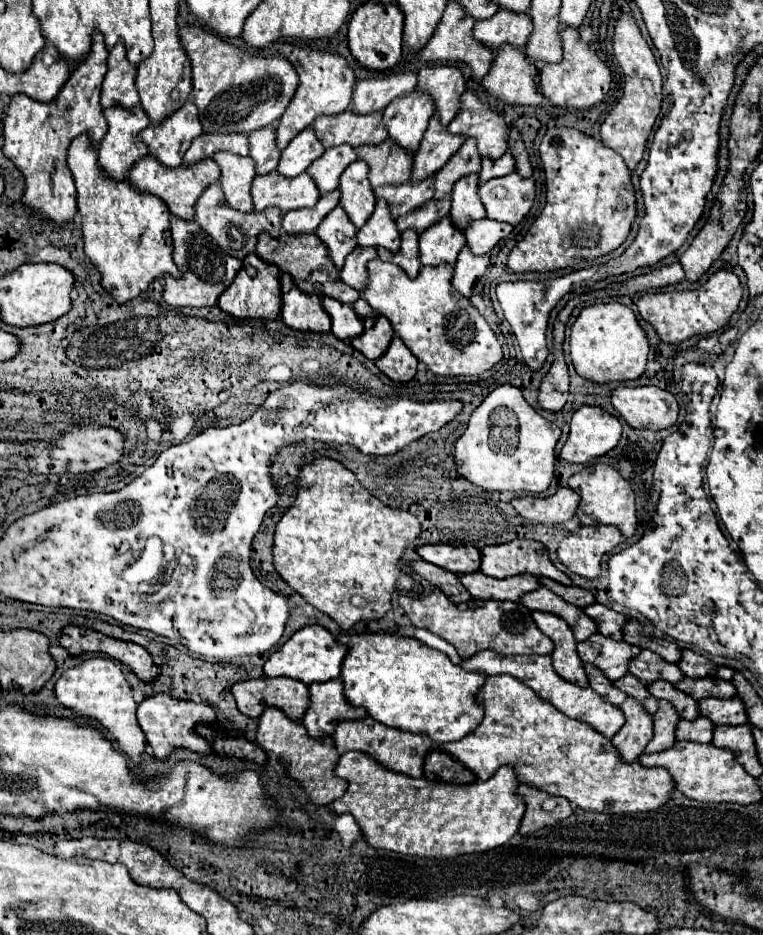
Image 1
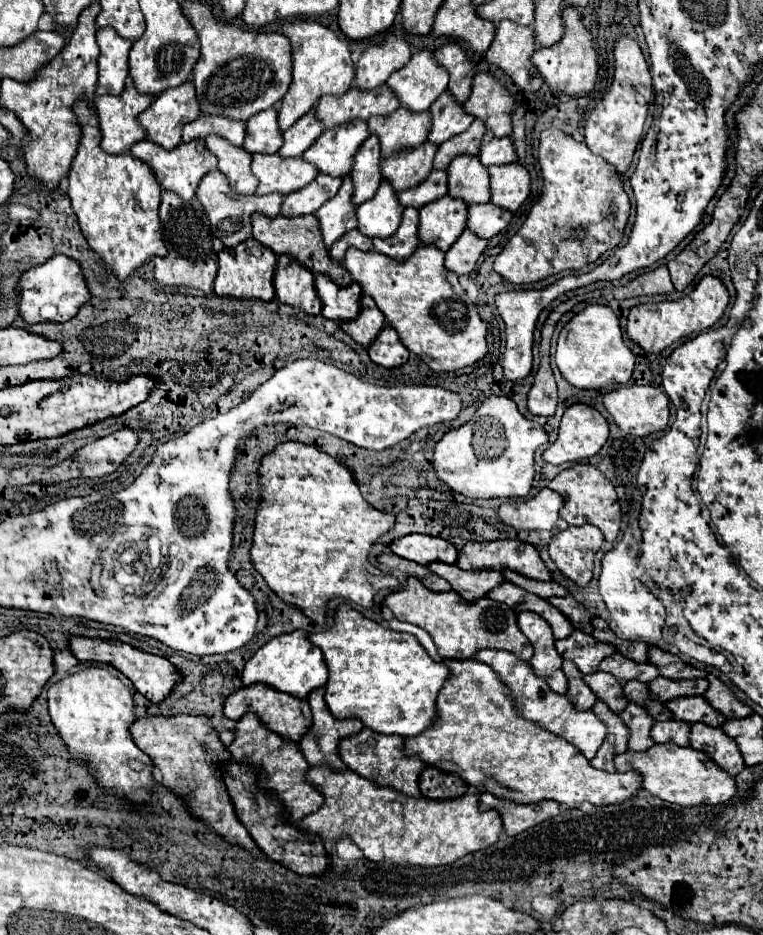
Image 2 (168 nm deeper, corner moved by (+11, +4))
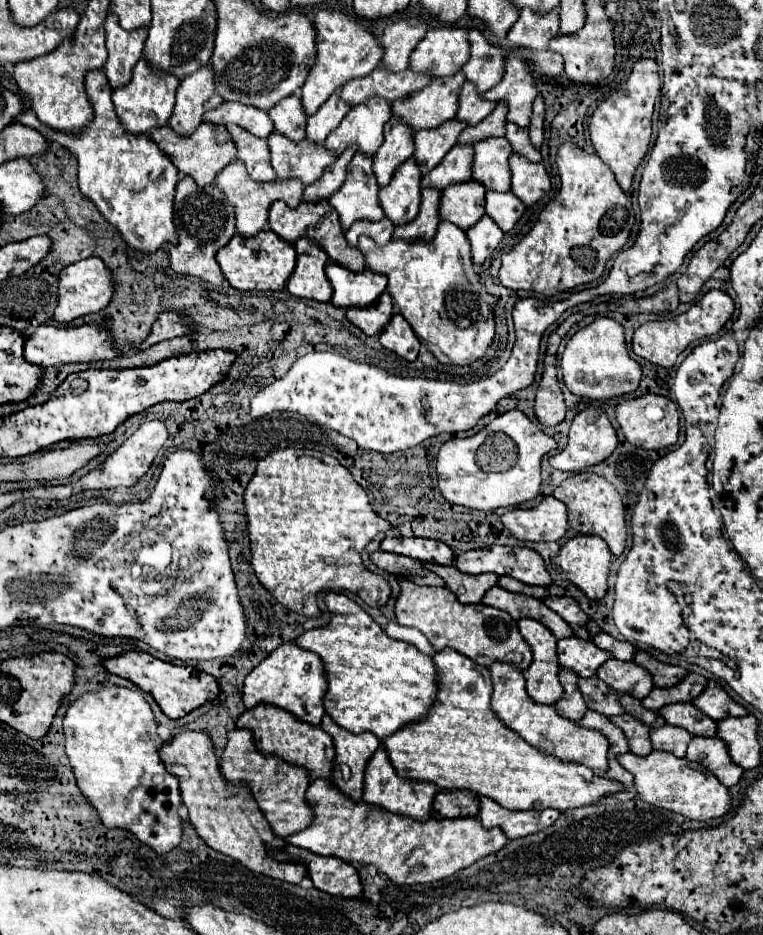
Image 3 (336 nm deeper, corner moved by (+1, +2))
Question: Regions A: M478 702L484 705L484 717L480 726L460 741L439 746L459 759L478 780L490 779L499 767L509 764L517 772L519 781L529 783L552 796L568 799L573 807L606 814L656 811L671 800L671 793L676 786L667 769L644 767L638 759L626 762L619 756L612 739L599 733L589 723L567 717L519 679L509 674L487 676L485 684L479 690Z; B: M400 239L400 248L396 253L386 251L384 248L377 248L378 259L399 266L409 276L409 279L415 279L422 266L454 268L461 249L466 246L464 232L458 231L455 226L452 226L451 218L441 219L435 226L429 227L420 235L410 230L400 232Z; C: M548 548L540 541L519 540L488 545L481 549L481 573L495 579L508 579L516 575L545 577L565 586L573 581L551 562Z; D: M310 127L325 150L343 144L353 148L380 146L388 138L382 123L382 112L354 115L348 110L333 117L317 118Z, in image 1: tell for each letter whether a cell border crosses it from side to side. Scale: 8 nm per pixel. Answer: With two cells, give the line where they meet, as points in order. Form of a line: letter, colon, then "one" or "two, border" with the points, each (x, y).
A: one
B: two, border (419, 235), (417, 240), (418, 259), (422, 265)
C: one
D: one

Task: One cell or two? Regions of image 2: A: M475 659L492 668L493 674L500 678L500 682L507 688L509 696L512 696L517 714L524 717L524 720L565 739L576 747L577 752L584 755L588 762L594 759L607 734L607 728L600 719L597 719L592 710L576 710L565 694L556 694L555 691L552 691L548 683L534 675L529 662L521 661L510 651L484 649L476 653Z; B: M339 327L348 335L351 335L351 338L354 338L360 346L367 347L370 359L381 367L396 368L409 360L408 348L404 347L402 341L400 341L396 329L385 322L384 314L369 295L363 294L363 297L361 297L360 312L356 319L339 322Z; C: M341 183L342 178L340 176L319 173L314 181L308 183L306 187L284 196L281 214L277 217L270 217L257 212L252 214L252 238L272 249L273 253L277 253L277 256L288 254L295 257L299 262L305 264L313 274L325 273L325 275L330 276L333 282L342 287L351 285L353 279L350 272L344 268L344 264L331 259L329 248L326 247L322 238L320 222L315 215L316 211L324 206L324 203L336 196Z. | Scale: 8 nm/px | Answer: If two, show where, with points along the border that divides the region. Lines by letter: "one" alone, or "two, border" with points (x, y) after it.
A: one
B: two, border (386, 323), (376, 335), (367, 347)
C: two, border (281, 214), (285, 216), (314, 214)

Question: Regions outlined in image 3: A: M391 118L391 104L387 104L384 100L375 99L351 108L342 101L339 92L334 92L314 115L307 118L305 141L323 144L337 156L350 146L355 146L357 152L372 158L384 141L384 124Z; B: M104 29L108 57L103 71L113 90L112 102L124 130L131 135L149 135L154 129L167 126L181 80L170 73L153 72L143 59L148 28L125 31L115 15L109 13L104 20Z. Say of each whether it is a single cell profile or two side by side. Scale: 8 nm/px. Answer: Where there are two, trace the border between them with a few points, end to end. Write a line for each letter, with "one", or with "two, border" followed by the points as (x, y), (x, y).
A: two, border (350, 107), (337, 126), (325, 137), (323, 144)
B: two, border (142, 59), (131, 70), (129, 83), (113, 90)

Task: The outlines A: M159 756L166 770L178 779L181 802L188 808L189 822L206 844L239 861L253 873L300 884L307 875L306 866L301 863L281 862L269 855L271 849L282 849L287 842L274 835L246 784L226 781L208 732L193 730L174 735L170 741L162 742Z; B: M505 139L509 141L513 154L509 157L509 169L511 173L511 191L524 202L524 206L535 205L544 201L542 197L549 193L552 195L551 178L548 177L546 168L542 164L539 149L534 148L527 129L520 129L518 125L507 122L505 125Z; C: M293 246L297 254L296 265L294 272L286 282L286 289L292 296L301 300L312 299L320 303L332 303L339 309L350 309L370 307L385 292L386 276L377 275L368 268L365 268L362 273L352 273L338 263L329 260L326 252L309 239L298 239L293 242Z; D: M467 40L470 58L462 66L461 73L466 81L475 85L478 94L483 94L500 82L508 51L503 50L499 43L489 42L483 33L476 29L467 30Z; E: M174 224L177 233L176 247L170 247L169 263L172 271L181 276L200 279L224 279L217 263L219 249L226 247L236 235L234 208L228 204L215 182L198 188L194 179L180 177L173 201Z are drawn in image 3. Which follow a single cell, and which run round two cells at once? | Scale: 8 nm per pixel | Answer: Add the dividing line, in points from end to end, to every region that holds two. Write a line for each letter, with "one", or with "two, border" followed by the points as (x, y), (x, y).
A: one
B: two, border (513, 154), (517, 153), (532, 162), (539, 162)
C: two, border (329, 260), (325, 264), (324, 272), (331, 285), (330, 302)
D: one
E: one

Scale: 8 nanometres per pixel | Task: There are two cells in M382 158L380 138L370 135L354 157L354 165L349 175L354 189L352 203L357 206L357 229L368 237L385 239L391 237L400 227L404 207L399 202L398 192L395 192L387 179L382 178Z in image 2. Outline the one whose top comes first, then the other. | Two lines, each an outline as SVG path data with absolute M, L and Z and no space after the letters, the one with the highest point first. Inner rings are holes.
M370 135L354 157L354 165L349 173L353 182L354 205L359 206L376 194L383 180L380 167L382 158L380 138Z
M383 179L374 197L357 206L357 229L371 238L385 239L396 233L404 212L398 195L388 180Z

